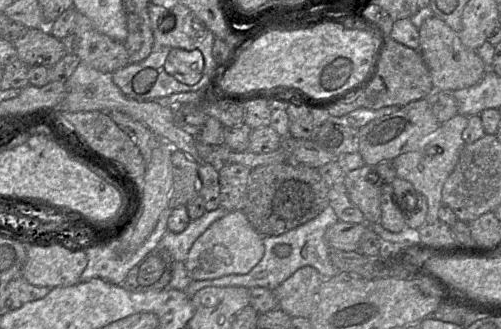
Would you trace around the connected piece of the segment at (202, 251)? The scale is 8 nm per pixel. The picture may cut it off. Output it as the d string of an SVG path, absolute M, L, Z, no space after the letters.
M233 211L213 222L194 242L185 267L194 280L212 280L227 275L248 274L264 255L263 237L256 232L243 211Z

